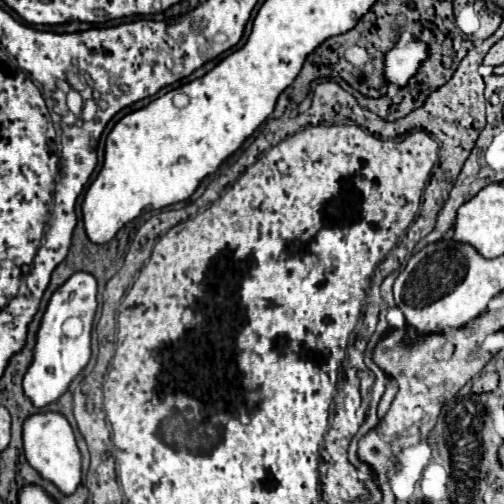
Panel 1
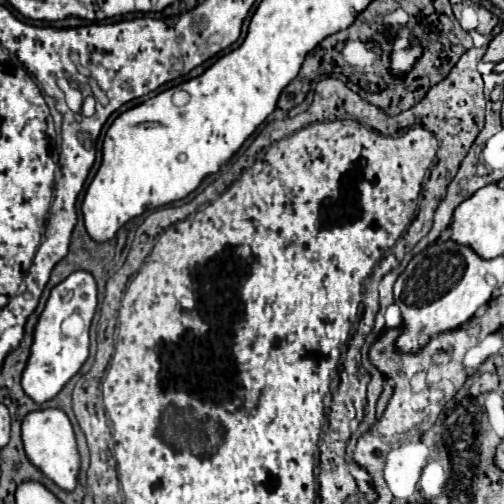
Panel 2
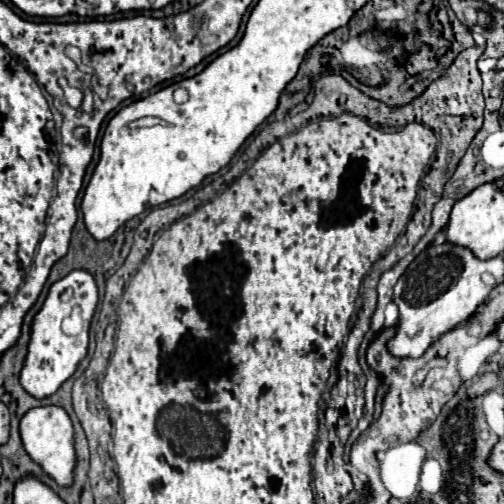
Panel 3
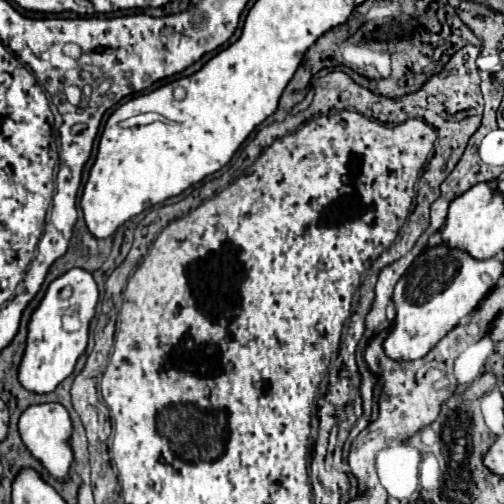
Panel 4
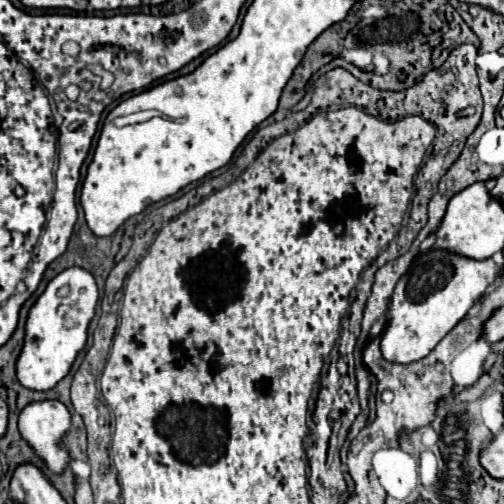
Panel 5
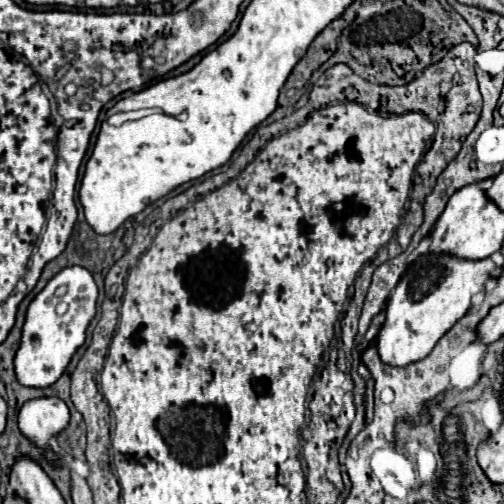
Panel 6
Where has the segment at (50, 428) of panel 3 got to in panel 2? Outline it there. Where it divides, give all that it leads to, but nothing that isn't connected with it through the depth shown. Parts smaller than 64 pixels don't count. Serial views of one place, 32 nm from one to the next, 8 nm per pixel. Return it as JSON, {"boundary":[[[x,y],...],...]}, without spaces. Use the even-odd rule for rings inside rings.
{"boundary":[[[40,408],[30,412],[22,420],[22,442],[26,456],[34,466],[38,466],[50,480],[54,480],[60,488],[64,490],[74,490],[76,478],[78,478],[78,466],[80,466],[80,456],[76,450],[76,440],[74,440],[74,430],[60,408]]]}

